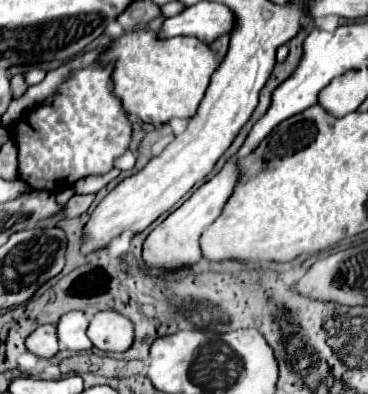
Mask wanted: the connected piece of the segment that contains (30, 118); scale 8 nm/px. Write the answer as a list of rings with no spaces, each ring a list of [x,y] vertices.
[[[98,63],[74,71],[66,83],[58,87],[58,91],[36,105],[30,113],[26,113],[16,127],[16,147],[18,147],[18,175],[26,183],[30,183],[36,191],[62,191],[66,187],[72,187],[78,179],[88,175],[102,175],[112,169],[114,157],[122,155],[130,145],[130,121],[126,117],[126,111],[122,109],[120,99],[112,93],[112,81],[110,81],[112,65],[102,67]]]

